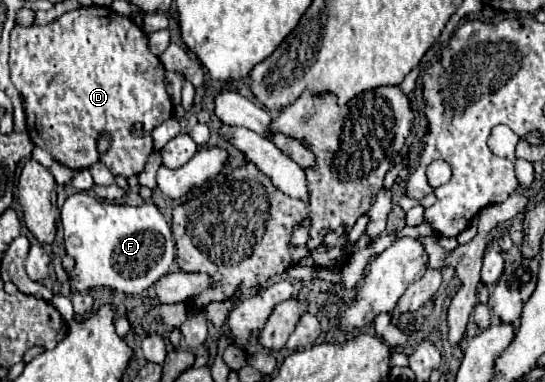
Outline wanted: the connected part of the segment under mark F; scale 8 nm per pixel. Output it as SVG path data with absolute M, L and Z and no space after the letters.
M76 193L62 207L64 245L75 261L70 275L72 291L90 291L98 285L112 287L126 295L138 295L154 285L162 275L174 271L176 243L164 215L154 203L138 207L98 201L88 193Z

